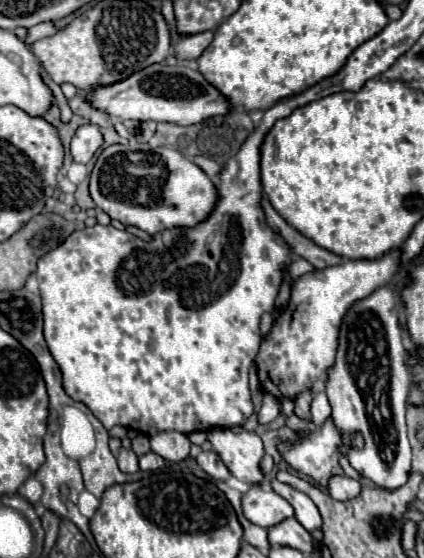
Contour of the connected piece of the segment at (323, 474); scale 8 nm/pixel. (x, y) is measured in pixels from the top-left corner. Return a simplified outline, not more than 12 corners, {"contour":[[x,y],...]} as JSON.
{"contour":[[328,419],[294,447],[280,451],[294,469],[326,487],[342,473],[336,451],[346,453]]}

